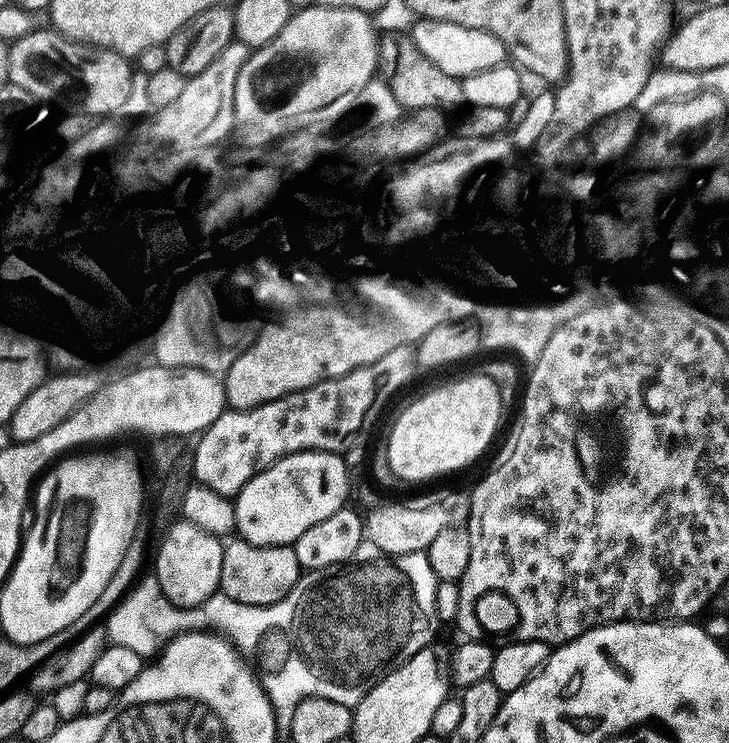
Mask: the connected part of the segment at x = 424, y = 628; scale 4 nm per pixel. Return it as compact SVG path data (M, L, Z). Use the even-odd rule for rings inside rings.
M415 552L405 556L393 556L385 559L383 562L385 564L360 564L357 568L344 566L339 570L305 571L301 575L300 581L294 586L294 590L290 590L290 594L286 594L286 598L282 598L273 604L267 604L264 608L250 606L242 602L234 602L234 598L226 595L212 596L202 606L209 615L206 619L200 620L200 630L215 630L217 633L223 634L230 641L233 649L255 669L254 675L259 681L261 688L263 688L265 695L268 696L269 703L272 704L272 713L276 716L276 724L292 724L294 710L298 706L298 702L304 700L306 696L317 696L318 698L333 700L339 704L355 706L370 691L373 684L376 684L383 676L390 674L395 668L402 666L410 658L414 658L414 654L418 654L423 648L429 647L433 643L431 641L432 624L434 625L434 617L436 615L434 594L436 593L438 581L434 570L430 570L428 553ZM216 611L220 611L220 616L215 616ZM264 663L272 664L272 668L276 672L267 672L266 669L260 668Z

